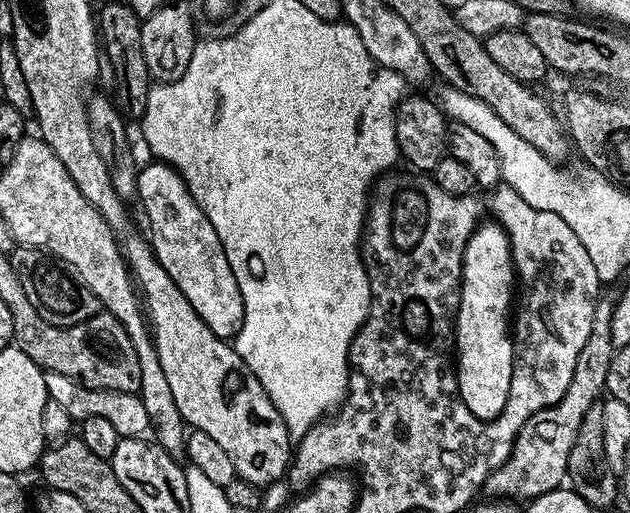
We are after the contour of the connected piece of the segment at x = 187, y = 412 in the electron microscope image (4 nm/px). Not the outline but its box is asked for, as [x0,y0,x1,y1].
[121,236,293,486]

